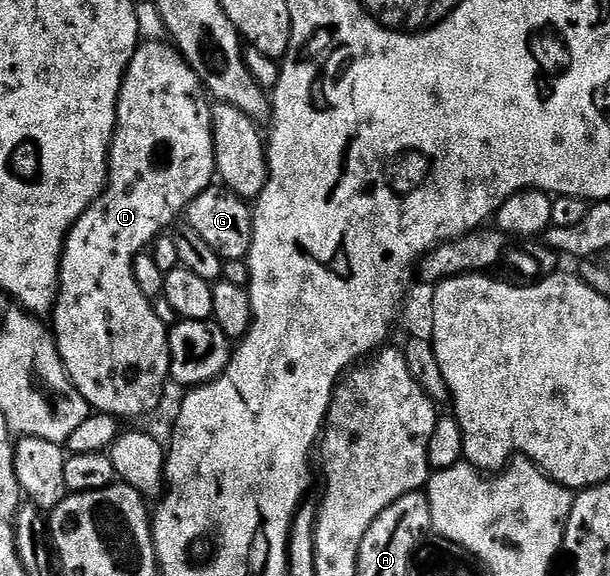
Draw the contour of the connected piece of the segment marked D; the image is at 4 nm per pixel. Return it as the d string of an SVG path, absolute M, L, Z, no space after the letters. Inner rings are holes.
M162 40L139 43L122 79L106 189L84 214L80 214L66 235L58 271L58 300L52 313L54 343L58 345L62 365L76 390L80 390L95 413L112 415L123 421L156 411L162 404L162 391L170 380L168 327L160 322L153 303L144 290L140 290L134 260L143 255L185 213L186 207L216 180L211 105L201 100L203 84L177 48L165 48L164 45Z

